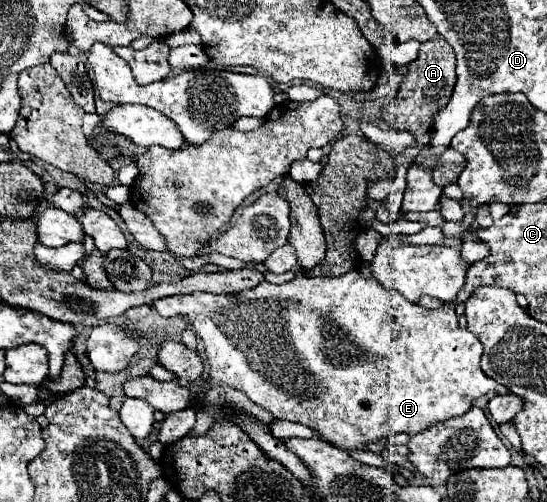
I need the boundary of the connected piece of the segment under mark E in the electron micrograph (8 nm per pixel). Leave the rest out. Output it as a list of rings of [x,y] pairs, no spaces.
[[[359,271],[345,273],[339,277],[307,277],[307,275],[297,275],[293,281],[273,285],[263,281],[261,285],[241,291],[241,293],[231,293],[231,295],[213,295],[213,293],[195,293],[195,295],[173,295],[173,297],[163,297],[157,299],[155,309],[163,317],[175,317],[175,315],[187,315],[189,323],[193,327],[193,333],[199,335],[205,343],[205,353],[207,361],[211,365],[211,379],[207,381],[205,391],[213,387],[231,387],[237,391],[243,391],[255,405],[267,409],[275,419],[287,419],[301,423],[317,433],[321,441],[327,441],[335,445],[341,451],[367,451],[369,443],[375,443],[379,439],[389,439],[397,433],[407,433],[415,435],[427,429],[429,425],[435,425],[439,421],[445,421],[449,417],[465,413],[469,407],[473,407],[473,401],[477,397],[487,395],[489,391],[495,393],[507,393],[503,385],[497,381],[485,377],[485,373],[479,367],[479,357],[481,357],[481,341],[467,331],[465,327],[459,325],[457,313],[453,305],[441,305],[439,309],[423,309],[411,301],[407,301],[401,293],[385,289],[377,279],[365,279],[359,275]]]

